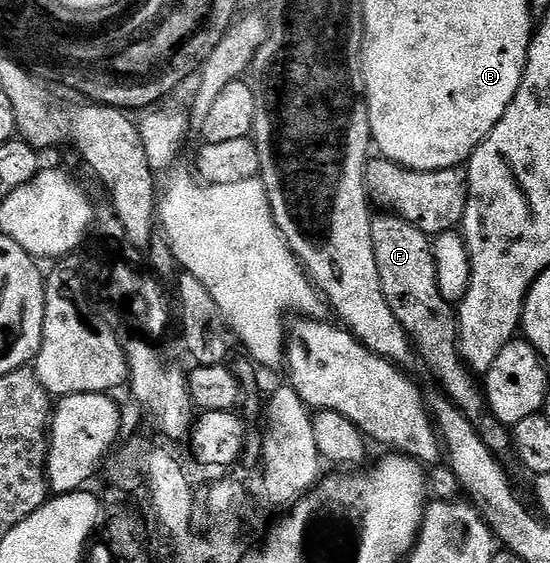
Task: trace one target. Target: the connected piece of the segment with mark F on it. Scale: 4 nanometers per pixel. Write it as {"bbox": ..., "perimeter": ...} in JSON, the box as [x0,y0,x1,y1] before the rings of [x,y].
{"bbox":[372,211,512,455],"perimeter":[[[382,211],[372,223],[372,251],[376,251],[376,271],[380,271],[380,287],[392,315],[400,319],[404,331],[410,337],[414,352],[426,364],[426,369],[442,384],[445,396],[469,421],[478,428],[492,452],[502,455],[512,445],[512,433],[493,415],[485,415],[488,409],[483,386],[473,369],[462,358],[462,348],[458,345],[458,314],[455,306],[446,300],[438,282],[438,258],[436,245],[431,234],[420,231],[408,219],[396,213]]]}

